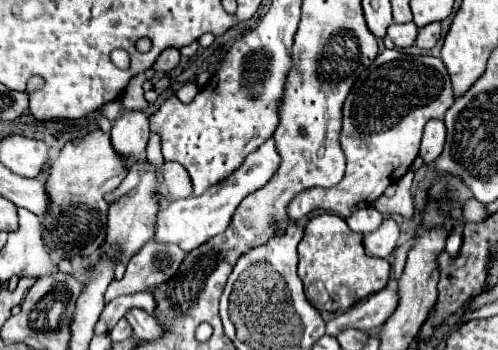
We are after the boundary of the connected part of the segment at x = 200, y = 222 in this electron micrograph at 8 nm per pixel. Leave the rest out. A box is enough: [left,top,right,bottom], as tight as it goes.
[155,136,281,252]

